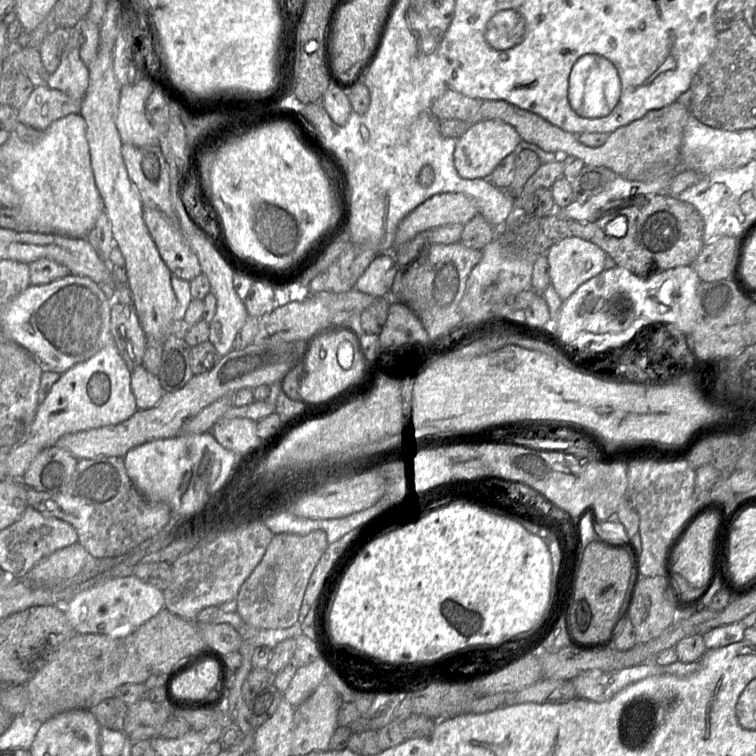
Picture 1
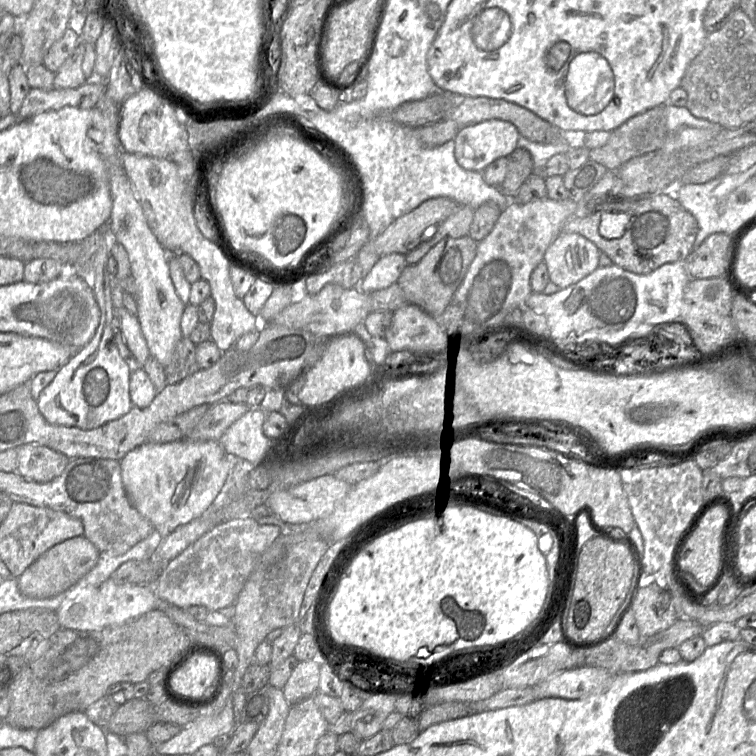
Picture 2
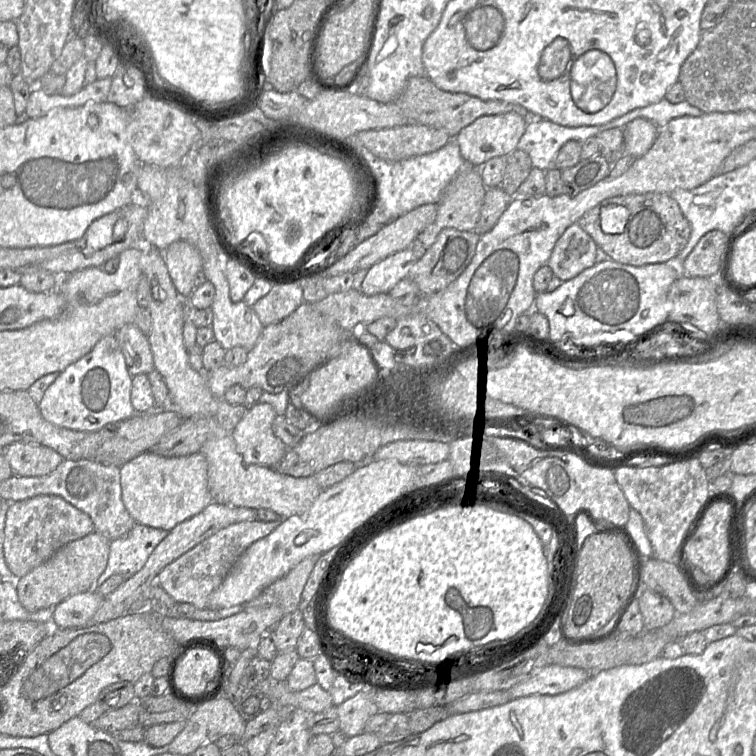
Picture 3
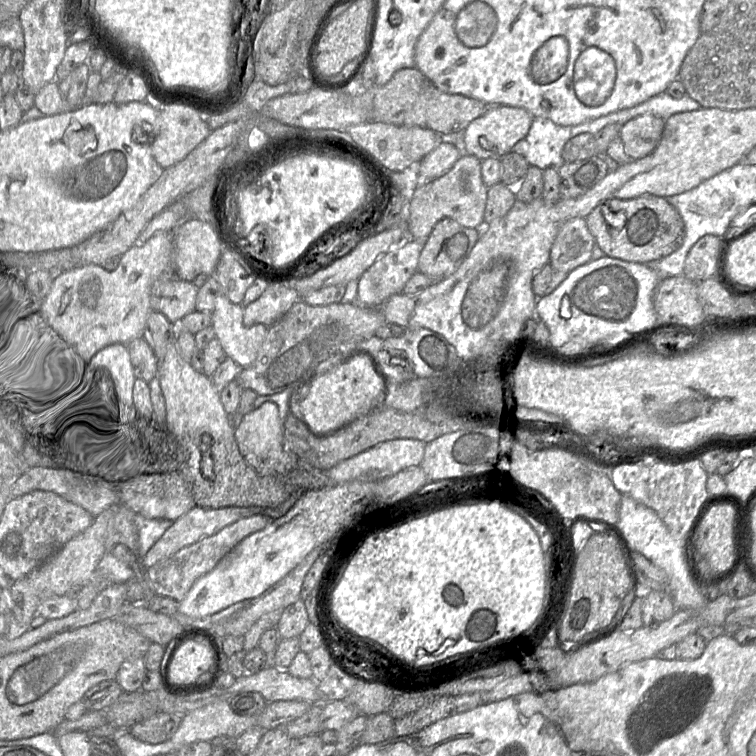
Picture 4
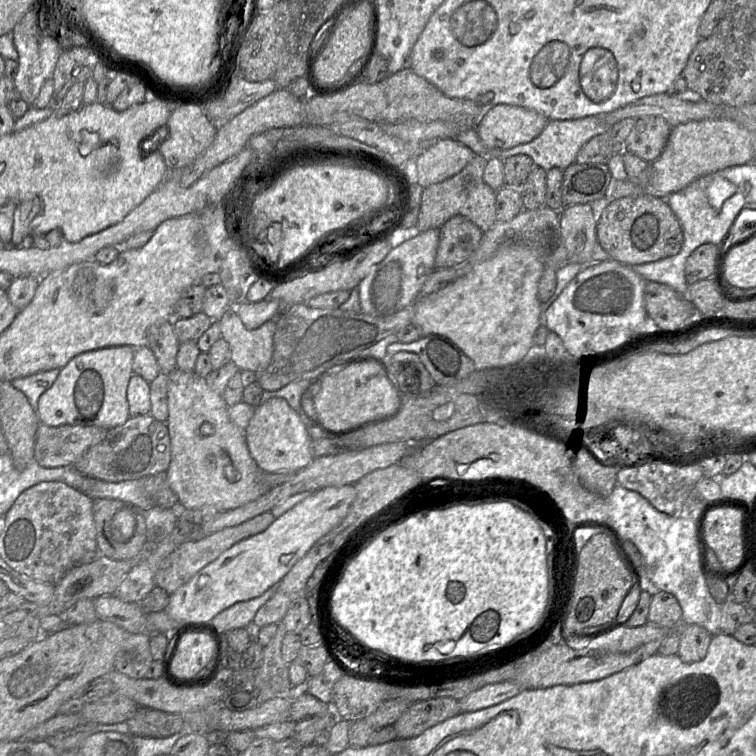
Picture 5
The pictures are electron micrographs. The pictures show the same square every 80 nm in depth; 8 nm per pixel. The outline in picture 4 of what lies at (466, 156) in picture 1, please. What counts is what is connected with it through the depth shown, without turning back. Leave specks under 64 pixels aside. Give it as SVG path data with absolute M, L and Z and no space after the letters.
M490 106L486 113L465 128L462 138L463 154L473 155L480 160L502 158L528 134L533 118L527 110L520 107Z

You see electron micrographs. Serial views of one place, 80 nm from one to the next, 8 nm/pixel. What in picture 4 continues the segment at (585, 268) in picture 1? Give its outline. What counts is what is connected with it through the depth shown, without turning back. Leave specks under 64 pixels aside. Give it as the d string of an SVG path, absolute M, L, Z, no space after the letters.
M585 218L569 219L562 225L553 242L549 263L555 271L570 273L591 261L595 244Z

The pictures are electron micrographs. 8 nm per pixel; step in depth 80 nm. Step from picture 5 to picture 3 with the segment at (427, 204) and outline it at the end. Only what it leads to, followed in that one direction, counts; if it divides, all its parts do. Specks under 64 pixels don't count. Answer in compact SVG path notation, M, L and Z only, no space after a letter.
M464 163L464 166L455 174L450 183L443 190L437 203L437 215L432 224L426 227L413 241L411 249L420 259L425 252L433 245L438 234L444 228L454 228L459 231L472 231L480 216L480 209L487 189L483 184L480 168L470 163Z

